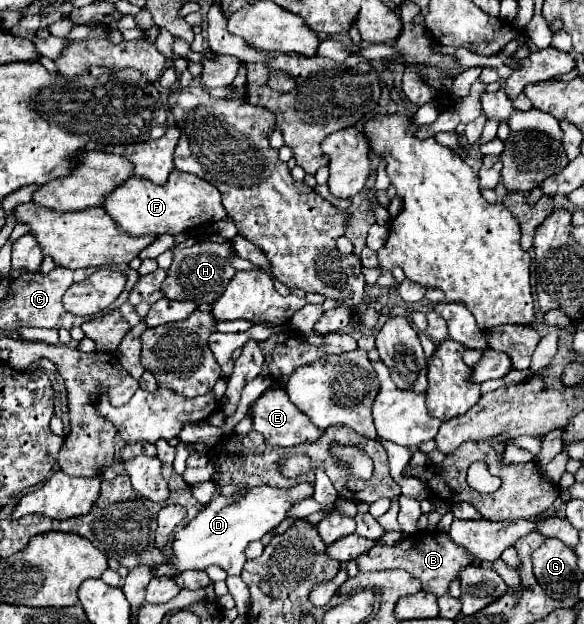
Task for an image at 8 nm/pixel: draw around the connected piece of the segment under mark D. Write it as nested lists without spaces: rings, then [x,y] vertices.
[[[298,483],[290,489],[276,489],[276,487],[256,487],[246,489],[242,497],[234,503],[226,505],[226,499],[212,499],[188,525],[174,533],[172,541],[172,555],[168,561],[158,563],[152,573],[156,577],[178,577],[188,569],[206,569],[210,565],[222,567],[228,575],[240,575],[246,563],[246,547],[252,541],[262,539],[270,533],[276,525],[280,525],[294,503],[302,499],[310,499],[314,495],[314,483]]]

